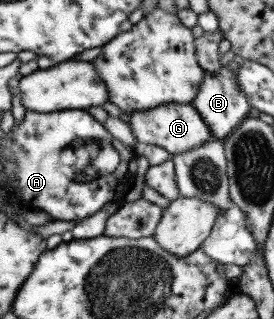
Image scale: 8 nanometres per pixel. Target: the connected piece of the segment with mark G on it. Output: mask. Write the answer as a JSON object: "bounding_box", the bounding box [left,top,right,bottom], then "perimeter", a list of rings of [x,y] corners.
{"bounding_box":[127,102,212,153],"perimeter":[[[169,102],[143,111],[133,111],[127,120],[129,130],[137,142],[160,146],[169,152],[175,153],[191,150],[205,141],[212,140],[211,132],[195,107],[190,104],[176,104]]]}

